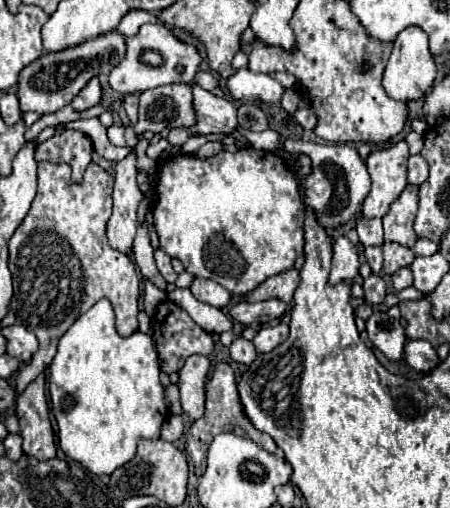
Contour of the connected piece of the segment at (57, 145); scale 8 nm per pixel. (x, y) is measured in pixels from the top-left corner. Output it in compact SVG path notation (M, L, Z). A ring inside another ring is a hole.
M57 124L57 132L37 146L35 160L55 162L55 164L69 164L73 174L71 182L81 184L83 172L93 162L93 144L91 138L79 130L69 130L63 124Z

